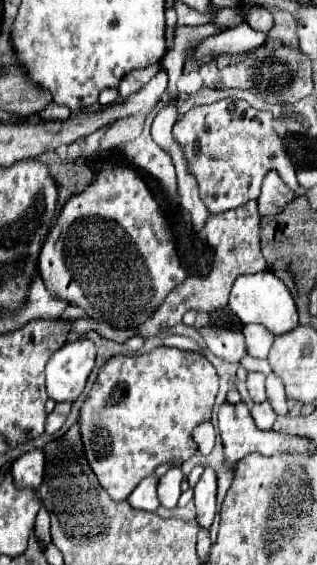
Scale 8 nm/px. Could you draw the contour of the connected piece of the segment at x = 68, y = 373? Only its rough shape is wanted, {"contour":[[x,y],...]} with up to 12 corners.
{"contour":[[90,338],[64,344],[46,366],[54,402],[76,400],[96,366]]}

